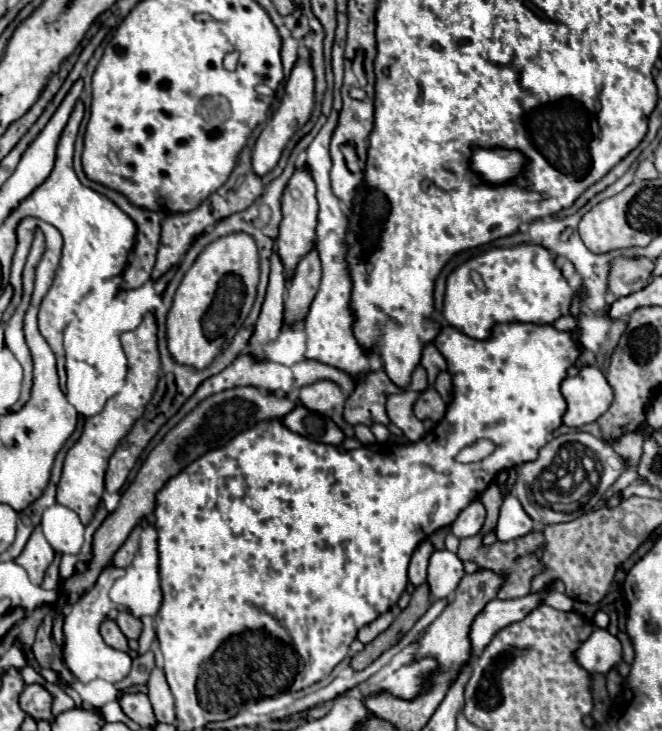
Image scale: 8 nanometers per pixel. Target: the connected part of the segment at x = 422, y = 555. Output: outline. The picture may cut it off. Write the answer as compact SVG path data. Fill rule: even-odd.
M426 539L424 543L420 543L420 547L414 551L409 567L408 580L412 585L422 585L426 582L426 569L428 569L428 559L434 553L434 545L430 543L430 539Z

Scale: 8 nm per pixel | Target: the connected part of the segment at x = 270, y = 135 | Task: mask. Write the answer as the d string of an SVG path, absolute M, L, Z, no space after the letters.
M300 57L296 61L296 67L292 69L288 83L286 83L286 93L280 101L280 107L276 109L276 113L272 115L268 125L262 129L262 133L256 139L256 145L252 149L252 169L258 177L264 177L266 173L270 173L276 167L276 163L282 155L282 149L286 147L290 137L310 119L312 107L314 107L314 73L308 63L308 57Z

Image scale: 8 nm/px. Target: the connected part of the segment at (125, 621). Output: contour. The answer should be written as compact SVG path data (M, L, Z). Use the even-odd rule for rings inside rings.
M120 611L118 617L116 617L116 623L118 623L120 631L122 631L128 639L138 639L138 637L140 637L142 623L140 623L140 619L136 619L132 613Z

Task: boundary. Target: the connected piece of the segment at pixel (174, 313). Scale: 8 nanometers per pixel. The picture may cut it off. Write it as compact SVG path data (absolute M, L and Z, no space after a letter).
M250 235L220 237L198 255L184 275L166 319L168 351L176 363L202 371L232 343L254 305L258 275L258 251Z

